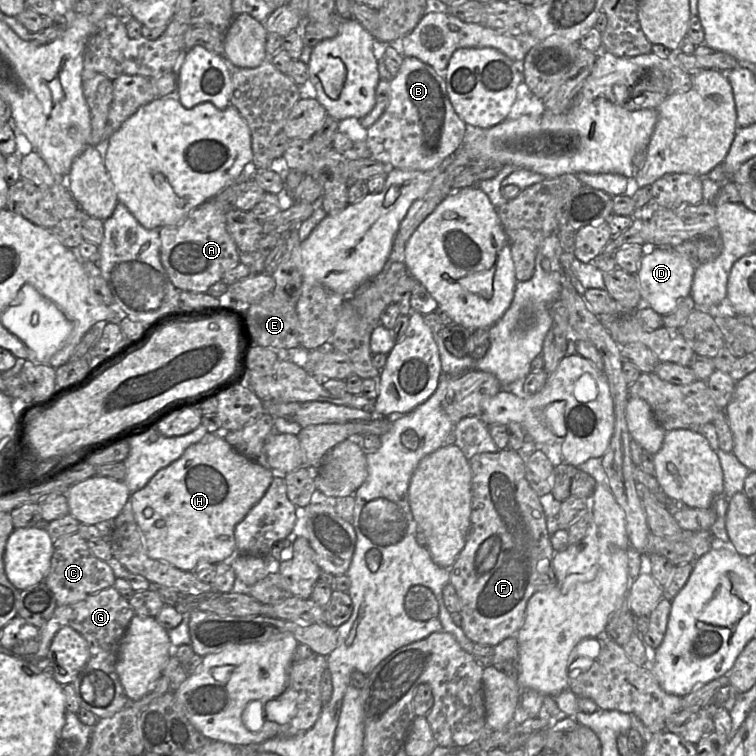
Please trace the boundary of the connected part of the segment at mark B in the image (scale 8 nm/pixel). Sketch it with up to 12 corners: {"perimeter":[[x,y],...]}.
{"perimeter":[[403,57],[367,129],[370,158],[429,171],[467,124],[443,73]]}

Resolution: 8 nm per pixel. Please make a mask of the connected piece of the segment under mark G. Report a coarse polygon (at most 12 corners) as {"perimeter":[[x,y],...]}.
{"perimeter":[[114,586],[57,606],[33,657],[46,660],[63,627],[90,657],[72,685],[99,719],[130,700],[116,671],[136,615]]}

